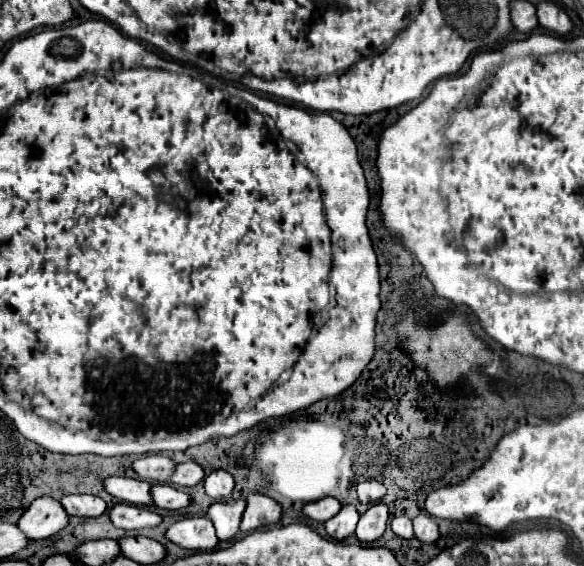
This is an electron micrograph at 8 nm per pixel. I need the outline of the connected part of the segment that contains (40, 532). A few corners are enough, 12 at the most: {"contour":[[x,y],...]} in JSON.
{"contour":[[53,497],[35,499],[17,527],[27,539],[45,539],[69,523]]}

